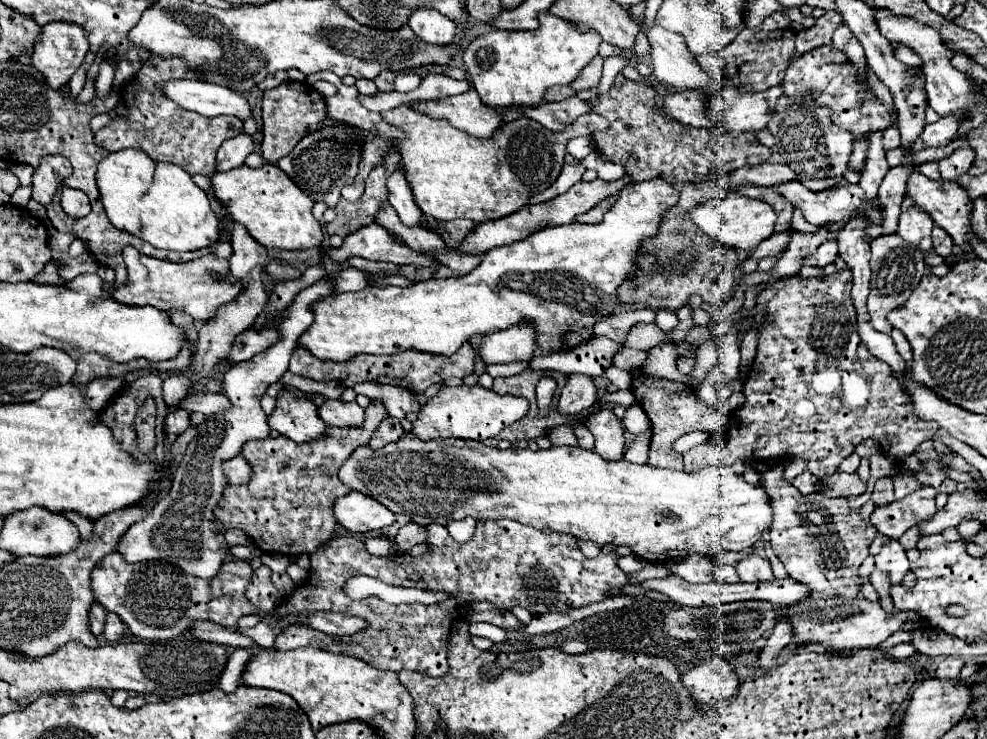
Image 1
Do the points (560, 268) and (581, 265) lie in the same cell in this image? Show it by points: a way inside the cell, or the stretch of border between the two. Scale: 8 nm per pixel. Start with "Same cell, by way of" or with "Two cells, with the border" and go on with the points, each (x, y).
Same cell, by way of (570, 264)

